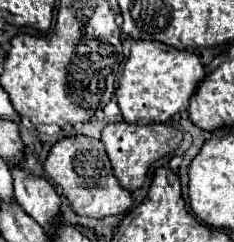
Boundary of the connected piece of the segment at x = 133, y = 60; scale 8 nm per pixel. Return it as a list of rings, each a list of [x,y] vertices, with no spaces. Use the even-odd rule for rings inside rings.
[[[134,40],[116,88],[116,100],[122,110],[124,122],[130,124],[168,122],[176,112],[188,108],[188,100],[196,92],[202,78],[204,66],[196,54],[176,50],[154,40]]]

